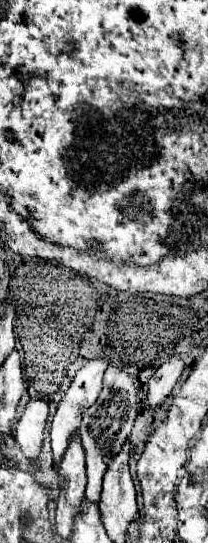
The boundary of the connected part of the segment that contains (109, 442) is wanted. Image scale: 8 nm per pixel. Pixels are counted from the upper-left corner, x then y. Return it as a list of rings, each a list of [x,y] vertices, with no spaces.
[[[111,364],[105,370],[103,376],[103,390],[97,398],[97,402],[87,410],[83,416],[79,436],[85,450],[85,462],[87,462],[87,502],[99,502],[101,498],[101,482],[103,474],[107,472],[107,466],[115,454],[121,452],[123,442],[129,438],[135,416],[137,416],[137,388],[135,388],[135,376],[129,374],[127,366],[115,366]]]

